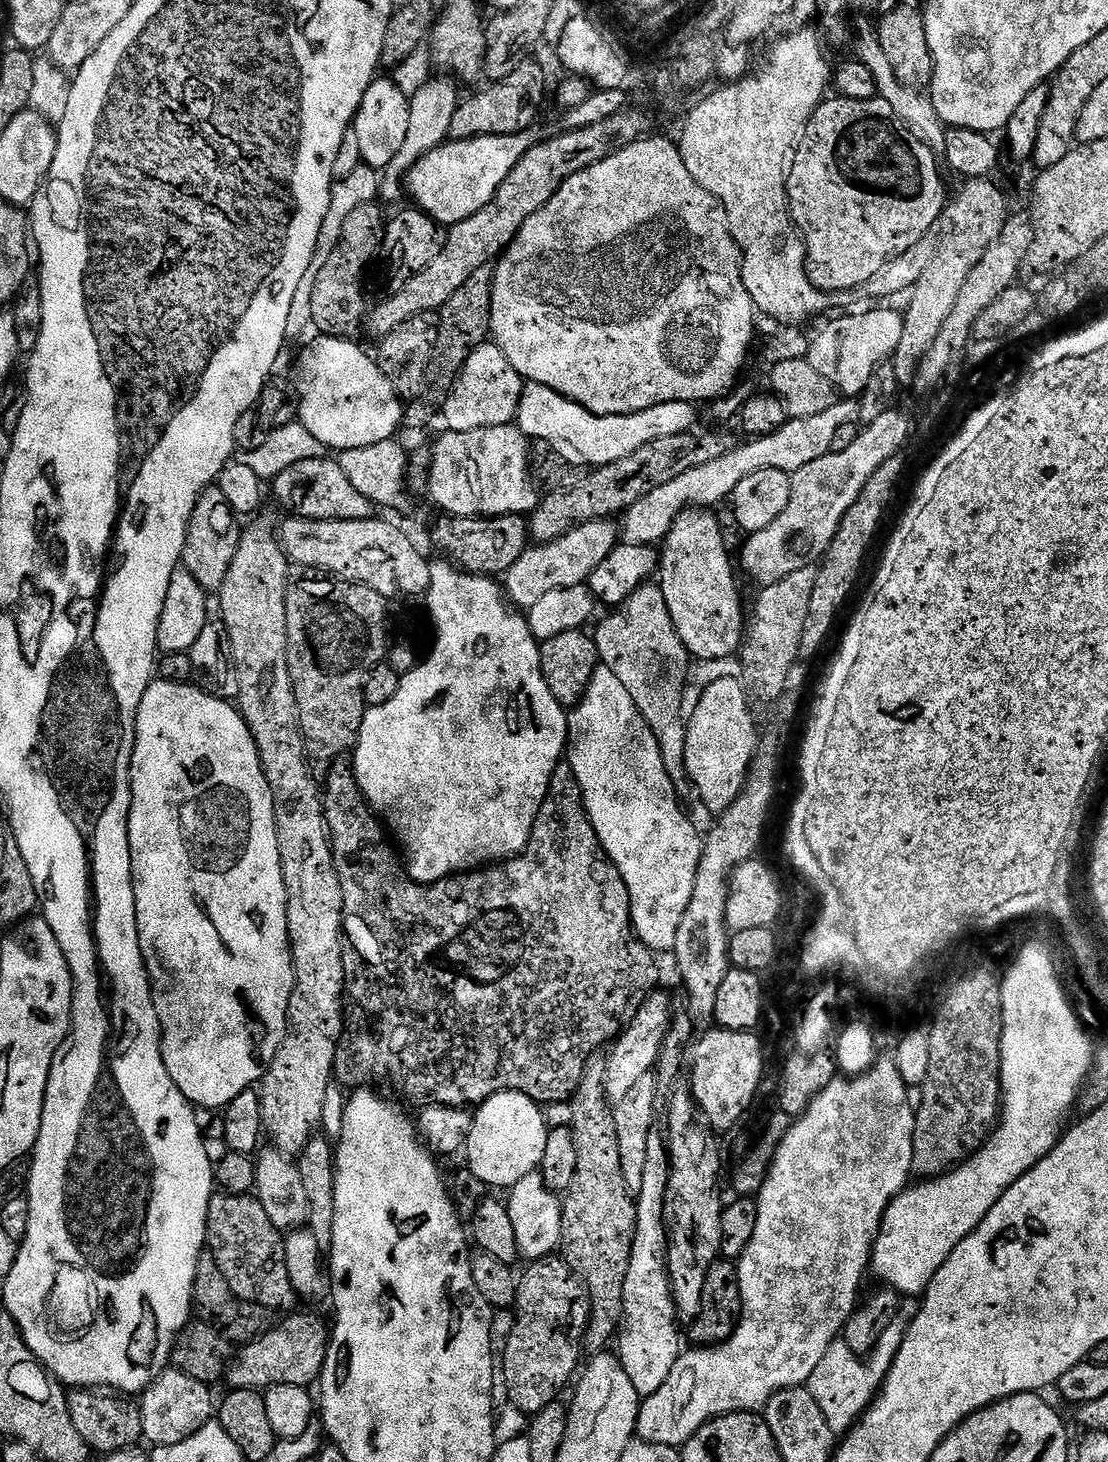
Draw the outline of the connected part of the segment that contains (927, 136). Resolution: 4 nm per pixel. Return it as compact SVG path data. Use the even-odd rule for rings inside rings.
M862 18L856 30L858 32L858 40L856 42L855 57L863 63L874 76L876 82L879 99L884 100L893 107L894 112L898 115L900 121L907 125L908 129L918 138L924 146L929 146L933 152L940 154L943 153L945 148L945 134L946 125L941 119L940 115L934 108L931 97L924 93L921 89L916 89L906 86L904 83L899 82L897 75L894 74L894 68L887 61L886 54L882 51L879 33L872 25L866 21L869 19Z

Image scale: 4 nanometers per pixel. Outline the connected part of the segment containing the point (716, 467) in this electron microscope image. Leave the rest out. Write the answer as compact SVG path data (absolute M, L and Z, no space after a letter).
M856 398L837 399L830 410L822 410L822 414L810 414L810 418L789 419L776 432L768 436L748 438L737 443L730 454L722 454L722 458L714 458L714 462L706 462L702 466L694 466L694 470L686 470L686 474L678 474L674 482L666 482L666 486L658 486L658 490L650 490L635 506L623 513L622 540L626 544L659 545L667 536L674 522L690 508L711 509L712 504L720 504L731 497L732 492L742 482L742 478L750 478L750 474L758 474L758 470L782 470L789 474L802 470L802 466L810 466L814 458L822 458L832 451L834 433L840 427L853 423L860 415L860 402Z

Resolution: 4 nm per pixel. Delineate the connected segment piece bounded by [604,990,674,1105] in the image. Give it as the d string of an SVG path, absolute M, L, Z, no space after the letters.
M653 990L639 1001L640 1009L638 1009L638 1004L635 1011L631 1013L622 1034L617 1036L611 1045L612 1054L608 1054L606 1058L608 1069L604 1085L608 1100L613 1105L622 1102L622 1098L626 1098L627 1092L634 1087L635 1083L641 1080L646 1073L653 1071L660 1060L660 1052L664 1049L664 1043L668 1032L672 1029L674 1019L672 1000L666 993L660 991Z

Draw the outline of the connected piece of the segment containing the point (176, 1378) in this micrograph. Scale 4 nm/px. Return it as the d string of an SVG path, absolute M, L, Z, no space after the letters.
M165 1370L158 1379L153 1380L142 1393L144 1401L138 1404L138 1423L143 1439L149 1440L152 1446L174 1446L186 1438L190 1438L203 1426L209 1423L214 1416L214 1404L212 1408L212 1396L208 1393L209 1385L202 1381L196 1381L185 1373L177 1370Z

